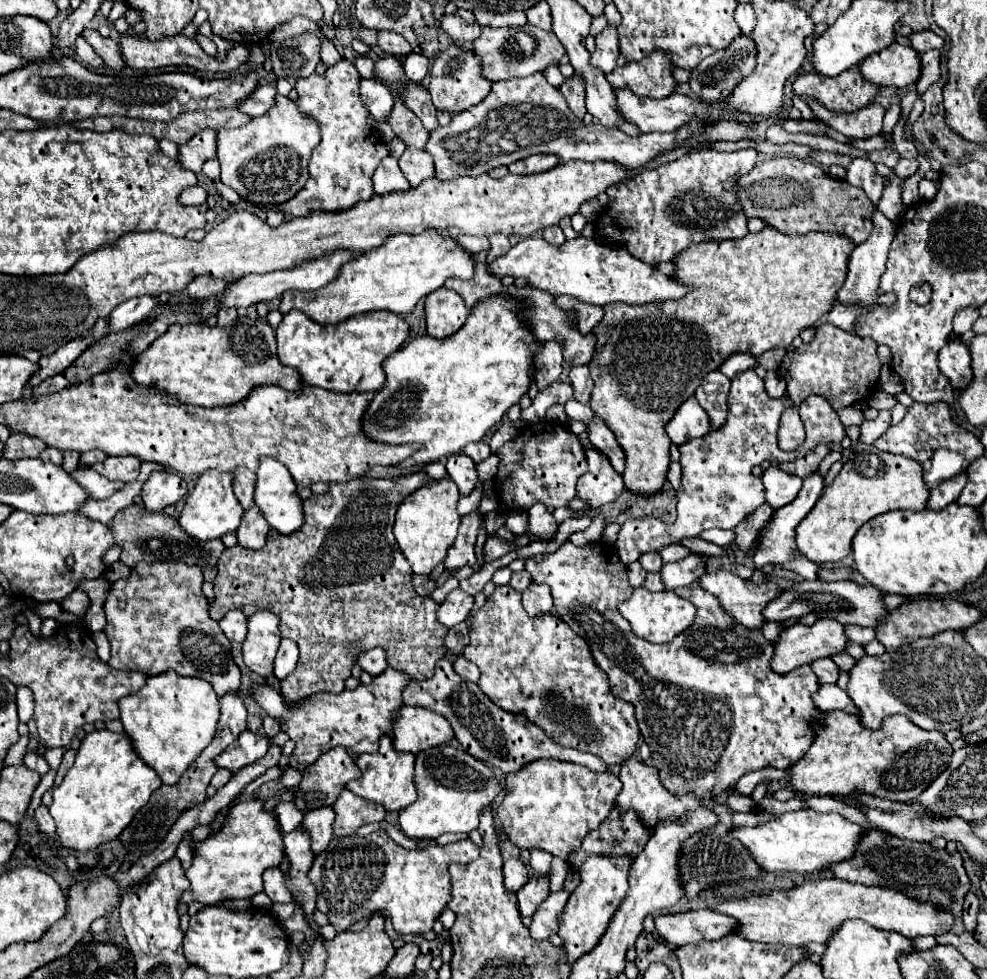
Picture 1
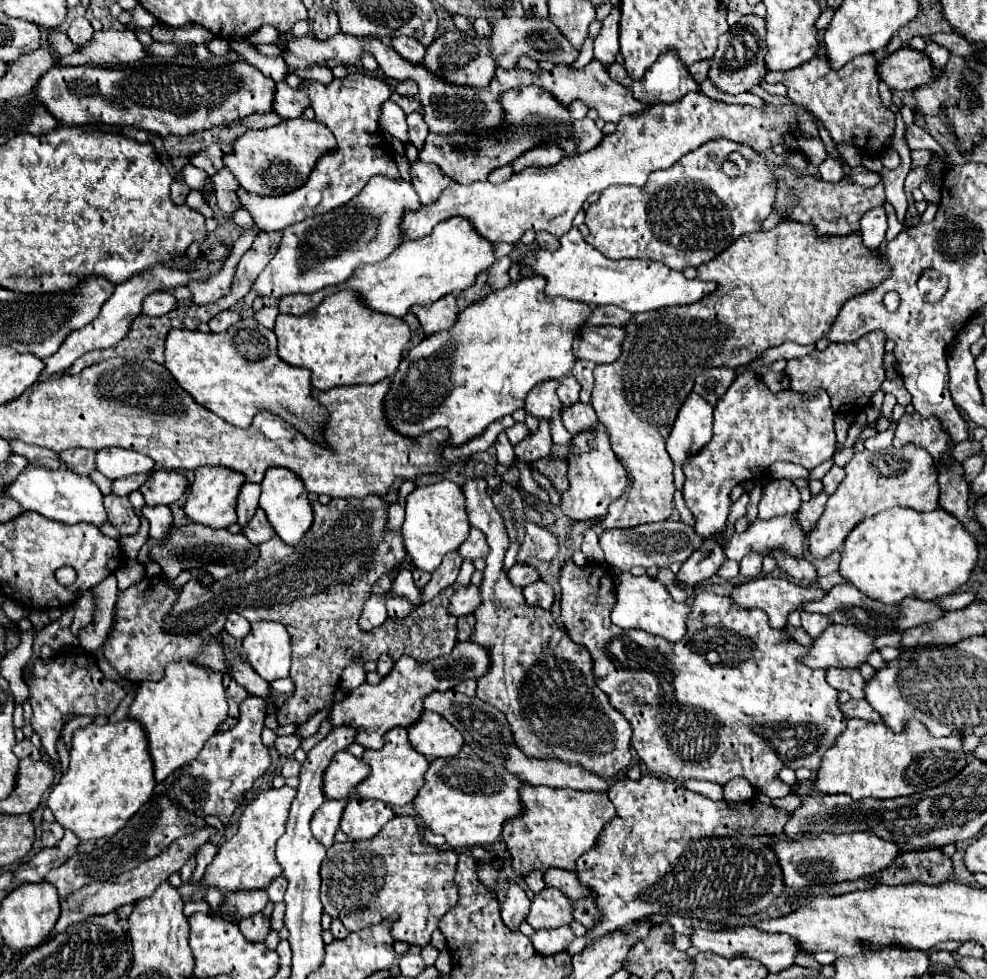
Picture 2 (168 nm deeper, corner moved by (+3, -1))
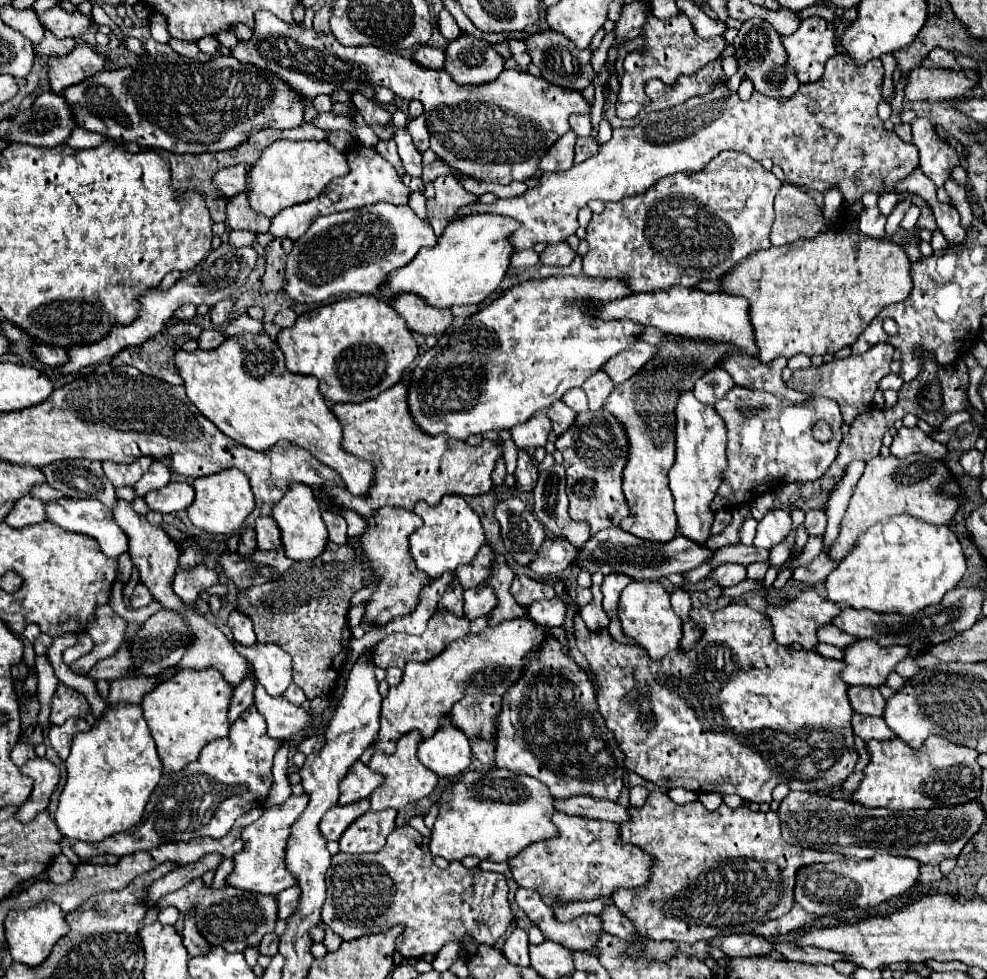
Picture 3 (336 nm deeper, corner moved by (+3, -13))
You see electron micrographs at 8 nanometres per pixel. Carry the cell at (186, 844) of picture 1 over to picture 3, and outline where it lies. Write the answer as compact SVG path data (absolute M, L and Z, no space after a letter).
M172 906L160 908L160 910L158 910L158 922L160 922L160 924L176 924L178 914L180 914L180 912L178 912L176 908L172 908Z

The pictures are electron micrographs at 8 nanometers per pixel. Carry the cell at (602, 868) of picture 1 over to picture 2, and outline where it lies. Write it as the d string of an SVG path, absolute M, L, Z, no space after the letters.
M644 774L638 782L632 782L630 778L618 780L610 786L608 798L618 814L600 834L596 848L578 858L580 882L594 892L596 904L602 912L602 920L588 930L588 940L596 940L652 914L676 914L708 922L724 922L730 916L752 916L764 912L778 896L782 896L784 878L780 862L776 860L774 850L764 844L760 836L784 838L782 828L788 820L786 810L758 800L714 802L654 774Z

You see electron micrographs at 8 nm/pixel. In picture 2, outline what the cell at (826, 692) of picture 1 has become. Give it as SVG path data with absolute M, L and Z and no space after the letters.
M850 700L850 702L842 704L840 710L850 718L862 718L868 722L882 722L880 714L876 714L876 710L872 710L872 706L866 700Z

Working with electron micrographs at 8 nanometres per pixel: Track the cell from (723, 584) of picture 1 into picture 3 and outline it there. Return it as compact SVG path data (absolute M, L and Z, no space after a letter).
M804 590L798 596L786 598L784 606L774 606L770 604L766 608L766 616L770 618L772 626L774 626L774 638L778 644L802 644L802 648L812 650L814 644L818 642L816 638L816 628L828 624L834 614L840 612L840 606L836 606L834 602L822 598L820 594L816 594L814 590Z

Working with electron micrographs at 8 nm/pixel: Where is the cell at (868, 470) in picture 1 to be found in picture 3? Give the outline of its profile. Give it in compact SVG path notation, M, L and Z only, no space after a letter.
M912 454L906 458L876 456L866 462L864 474L856 482L848 510L840 524L840 534L828 548L828 558L840 562L854 546L856 538L876 522L884 522L896 514L908 514L924 520L926 524L950 524L962 504L962 498L940 492L940 486L950 480L950 472L942 460L928 458L924 454Z

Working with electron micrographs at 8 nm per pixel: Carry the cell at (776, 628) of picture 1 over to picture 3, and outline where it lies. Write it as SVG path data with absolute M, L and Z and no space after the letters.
M816 644L814 648L816 654L824 656L824 658L834 658L834 660L842 660L842 648L836 648L836 646L828 646L828 644Z

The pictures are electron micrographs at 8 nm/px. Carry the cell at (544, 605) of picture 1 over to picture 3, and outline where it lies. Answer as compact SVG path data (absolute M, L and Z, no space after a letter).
M560 598L538 600L538 602L530 604L528 614L538 624L544 624L544 626L562 626L564 614L566 614L566 606L564 606L564 602Z

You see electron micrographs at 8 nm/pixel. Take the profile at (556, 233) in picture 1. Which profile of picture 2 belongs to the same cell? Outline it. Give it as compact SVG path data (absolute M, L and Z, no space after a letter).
M538 232L538 234L536 234L536 244L538 244L540 248L544 248L544 250L552 250L552 252L560 248L558 238L552 236L552 234L548 234L548 232Z

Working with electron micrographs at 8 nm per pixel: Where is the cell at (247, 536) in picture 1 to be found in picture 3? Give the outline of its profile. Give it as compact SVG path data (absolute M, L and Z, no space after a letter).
M260 516L256 518L256 542L260 550L276 550L282 546L280 542L280 530L276 522L272 522L270 516Z

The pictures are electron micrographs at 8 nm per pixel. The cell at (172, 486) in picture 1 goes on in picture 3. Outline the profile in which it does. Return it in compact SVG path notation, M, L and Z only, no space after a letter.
M168 482L164 488L144 496L148 508L160 514L186 510L192 504L192 498L194 498L194 490L186 482Z

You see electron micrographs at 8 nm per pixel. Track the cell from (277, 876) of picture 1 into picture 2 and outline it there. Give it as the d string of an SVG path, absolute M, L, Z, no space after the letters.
M276 878L268 888L266 888L266 892L268 892L268 896L270 896L270 900L272 902L280 902L282 898L284 898L284 890L286 890L286 886L288 886L288 882L286 882L286 878Z

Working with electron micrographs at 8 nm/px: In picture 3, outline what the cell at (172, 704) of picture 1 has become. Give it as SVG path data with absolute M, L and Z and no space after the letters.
M182 670L142 698L140 706L158 748L162 774L180 772L200 756L206 744L228 736L230 724L226 714L232 690L218 670Z

